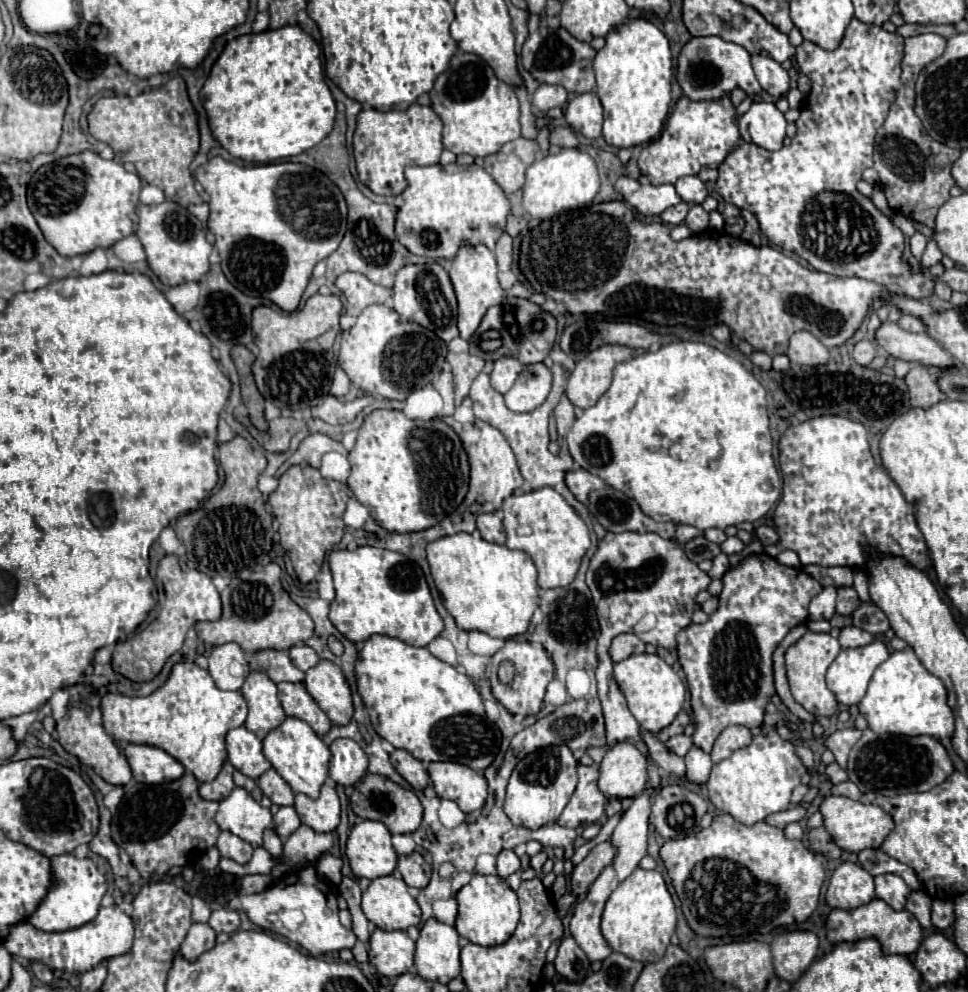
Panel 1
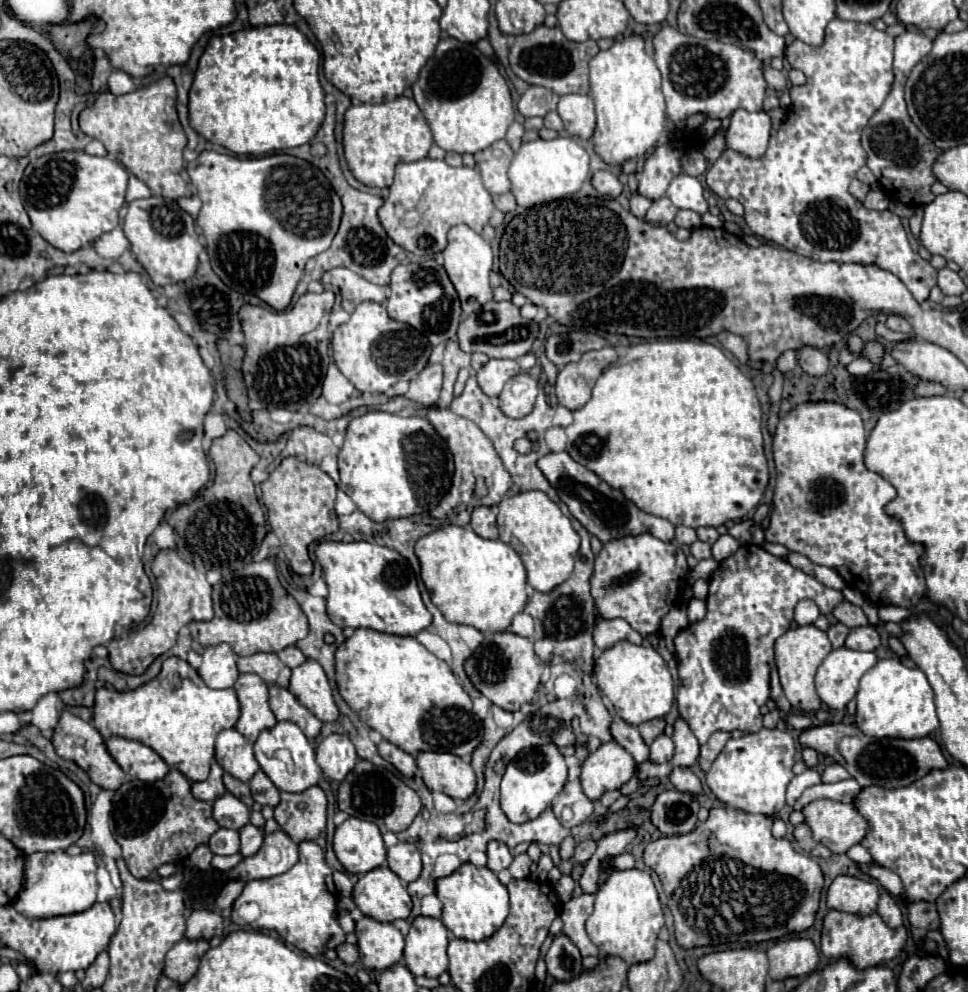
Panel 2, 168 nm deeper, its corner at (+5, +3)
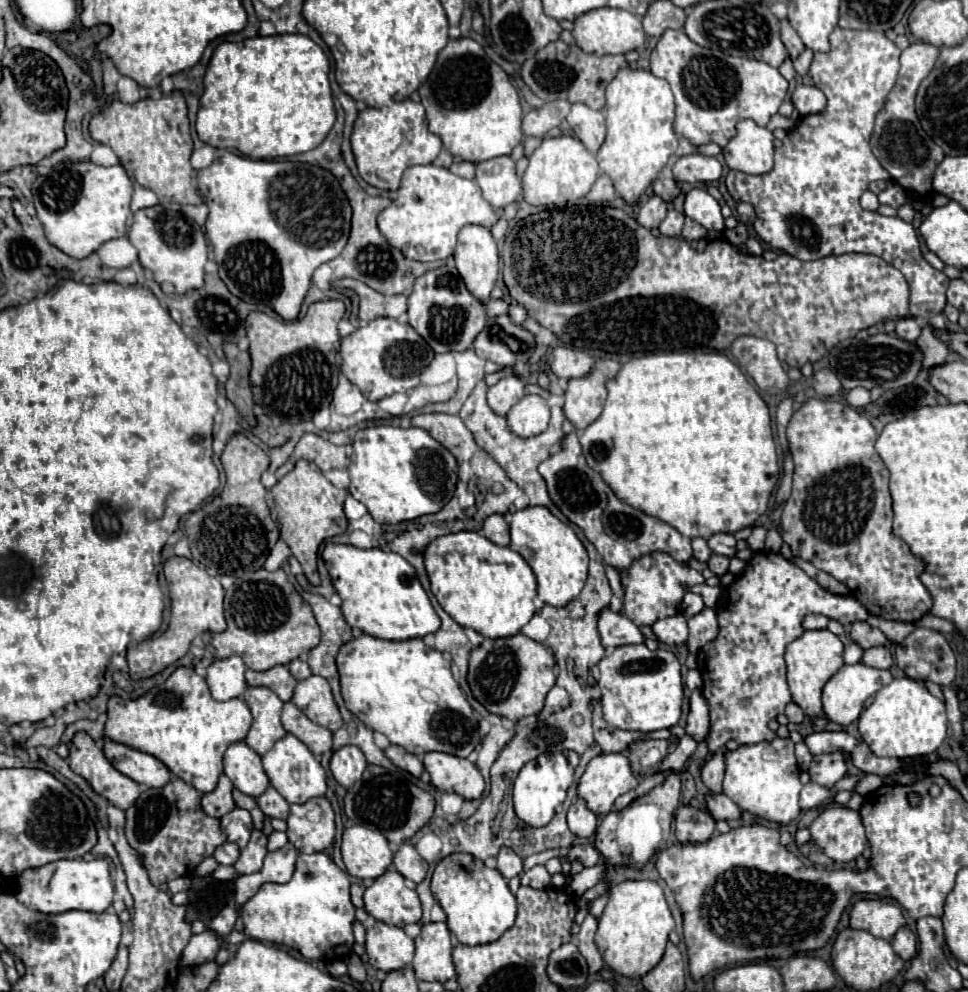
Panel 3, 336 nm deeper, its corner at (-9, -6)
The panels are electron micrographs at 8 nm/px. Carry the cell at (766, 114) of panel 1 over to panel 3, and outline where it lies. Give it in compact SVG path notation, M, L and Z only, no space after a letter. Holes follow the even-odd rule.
M751 120L739 122L737 134L723 148L725 164L745 174L767 174L773 168L773 134Z

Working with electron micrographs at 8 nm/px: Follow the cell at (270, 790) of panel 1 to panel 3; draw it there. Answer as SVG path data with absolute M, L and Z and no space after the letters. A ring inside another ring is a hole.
M267 788L259 798L257 798L257 804L261 808L261 812L269 818L281 818L285 820L287 814L289 814L289 804L287 800L275 790L275 788Z

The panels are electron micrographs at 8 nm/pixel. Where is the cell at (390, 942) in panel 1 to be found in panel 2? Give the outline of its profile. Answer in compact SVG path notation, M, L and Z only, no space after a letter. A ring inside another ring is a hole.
M363 917L357 921L355 935L359 939L361 963L367 969L389 969L401 961L405 939L391 923L379 923L371 917Z

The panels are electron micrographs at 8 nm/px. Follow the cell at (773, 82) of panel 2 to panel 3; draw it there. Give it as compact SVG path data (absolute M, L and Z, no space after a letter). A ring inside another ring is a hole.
M797 86L791 100L803 116L819 114L825 110L825 104L827 104L825 94L817 86Z

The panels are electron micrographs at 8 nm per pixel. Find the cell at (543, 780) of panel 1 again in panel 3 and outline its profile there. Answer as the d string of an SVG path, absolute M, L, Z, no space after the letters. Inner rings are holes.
M545 752L539 754L535 760L529 760L519 776L515 778L515 788L513 788L513 804L515 804L515 814L529 826L539 828L549 824L553 818L557 806L563 804L567 796L567 788L573 782L573 768L569 766L565 754L561 752Z

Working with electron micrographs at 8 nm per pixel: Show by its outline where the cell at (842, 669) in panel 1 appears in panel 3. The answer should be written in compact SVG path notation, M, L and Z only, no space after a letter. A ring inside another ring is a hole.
M853 664L853 666L843 666L835 676L829 678L829 682L823 688L823 712L829 720L847 726L853 720L859 718L863 704L869 696L873 696L879 688L883 688L885 684L889 684L893 680L889 670L877 670L877 668L869 668L865 664Z

